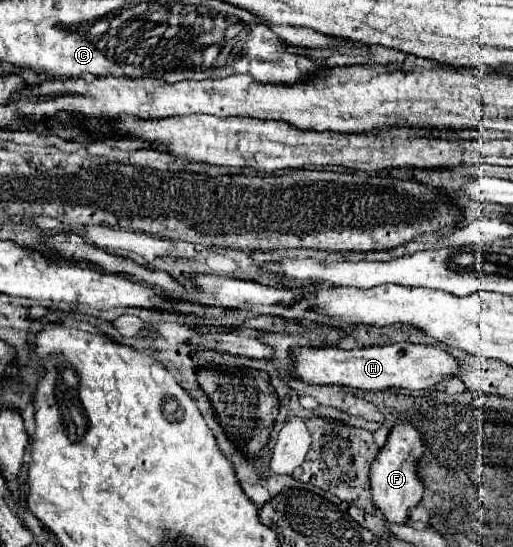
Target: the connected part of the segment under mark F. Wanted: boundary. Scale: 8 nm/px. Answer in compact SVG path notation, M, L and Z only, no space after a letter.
M407 420L397 422L391 430L385 446L379 450L379 456L371 464L371 492L375 506L383 512L389 522L405 522L409 508L419 504L423 496L423 484L417 480L417 460L421 460L421 434Z

